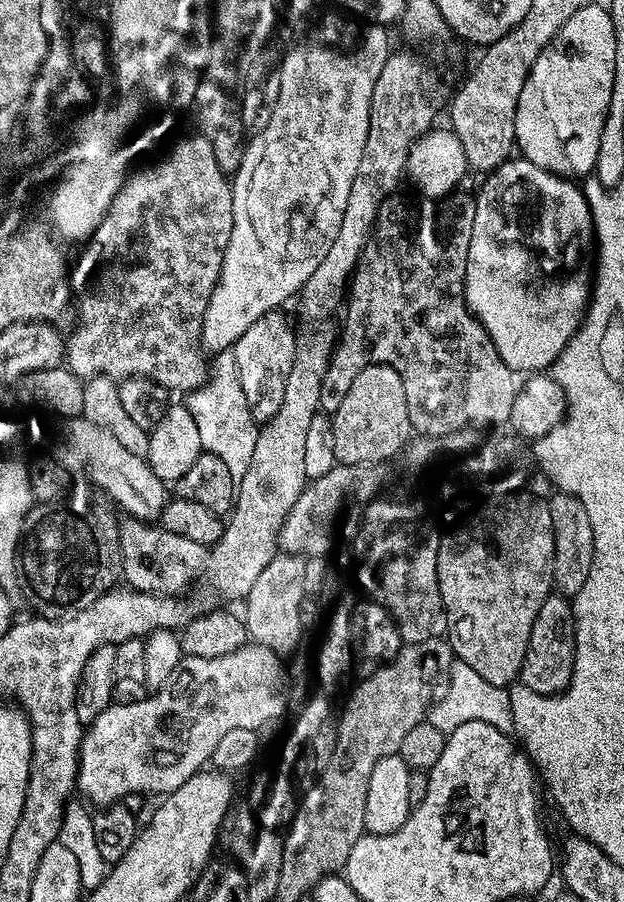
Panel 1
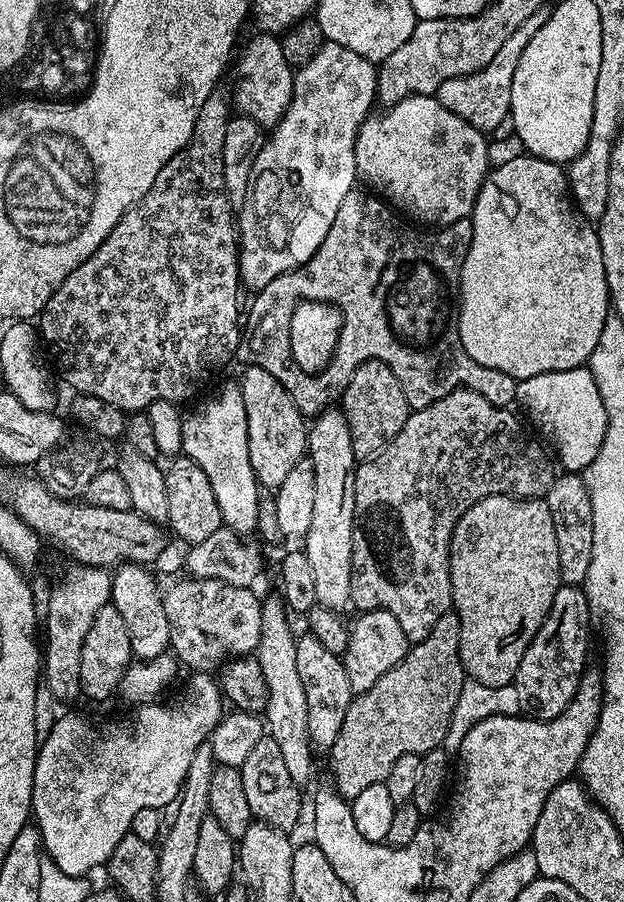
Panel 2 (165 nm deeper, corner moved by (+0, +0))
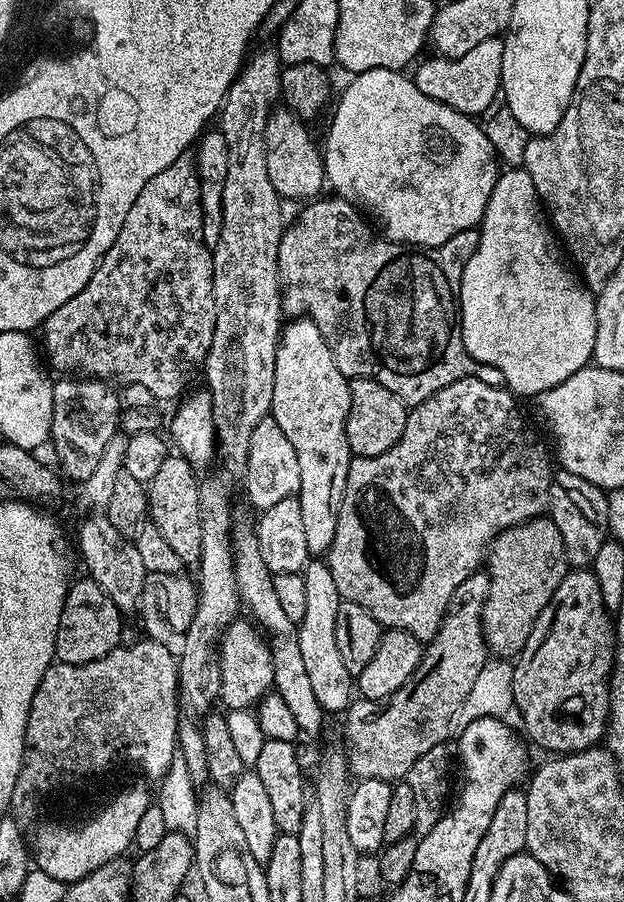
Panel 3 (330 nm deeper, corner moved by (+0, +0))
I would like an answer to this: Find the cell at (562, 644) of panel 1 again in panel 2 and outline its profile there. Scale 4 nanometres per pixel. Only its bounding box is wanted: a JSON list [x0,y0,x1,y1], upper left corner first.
[514,584,594,720]

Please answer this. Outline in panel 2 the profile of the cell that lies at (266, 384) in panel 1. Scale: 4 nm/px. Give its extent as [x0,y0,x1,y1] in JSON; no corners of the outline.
[238,366,308,490]

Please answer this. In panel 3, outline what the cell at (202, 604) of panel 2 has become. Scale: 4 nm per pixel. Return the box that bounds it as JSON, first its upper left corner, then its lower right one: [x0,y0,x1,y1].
[218,618,274,709]

